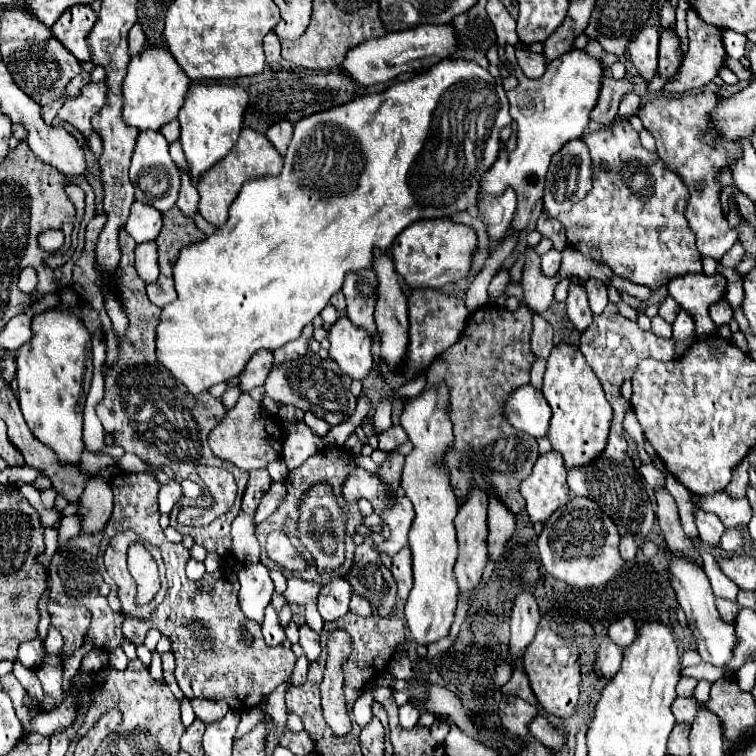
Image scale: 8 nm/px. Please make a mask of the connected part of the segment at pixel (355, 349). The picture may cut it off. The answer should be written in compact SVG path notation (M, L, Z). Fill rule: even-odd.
M342 315L332 329L328 331L330 339L330 357L338 363L338 367L350 377L364 381L372 369L370 355L370 337L364 329L358 329L350 323L346 315Z

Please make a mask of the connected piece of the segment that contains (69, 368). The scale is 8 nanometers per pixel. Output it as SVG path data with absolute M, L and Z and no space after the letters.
M68 311L34 315L32 329L34 337L16 351L18 401L22 415L34 437L48 445L60 461L78 465L86 449L82 441L82 407L88 395L84 373L86 369L92 369L90 333L82 321Z

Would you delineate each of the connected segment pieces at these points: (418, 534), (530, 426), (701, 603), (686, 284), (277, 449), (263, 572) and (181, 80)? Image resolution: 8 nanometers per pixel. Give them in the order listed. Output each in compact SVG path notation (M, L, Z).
M448 385L424 389L420 395L406 401L400 415L400 425L412 443L412 451L406 455L406 463L402 467L400 487L414 503L416 511L408 533L410 549L414 549L414 587L408 595L404 613L412 639L418 645L428 645L448 635L460 593L452 573L458 551L454 529L458 505L456 493L452 493L452 485L448 485L448 469L440 465L440 453L444 453L444 449L452 449L452 421L448 421Z
M532 385L518 387L516 393L510 395L510 399L506 403L506 415L508 415L508 421L516 429L520 429L536 439L548 435L552 411L550 411L550 405L546 403L544 395L540 391L536 391Z
M670 553L670 581L672 581L672 587L678 595L678 603L682 607L682 611L686 613L686 619L688 619L688 627L696 639L696 651L700 653L702 661L704 663L710 663L710 665L716 665L720 669L724 669L724 675L728 675L728 661L732 661L734 657L734 649L738 645L738 637L736 637L736 627L734 623L726 623L716 605L714 605L714 593L712 593L712 587L710 587L710 581L704 573L704 569L700 569L698 565L694 563L688 563L684 561L680 555L674 555Z
M722 273L716 275L684 275L668 283L670 297L678 301L682 309L690 313L696 325L696 337L708 337L716 333L716 325L710 319L710 305L724 299L728 279Z
M242 393L238 403L226 413L220 425L212 429L212 433L208 435L208 443L216 457L232 461L244 471L262 469L270 461L278 459L282 453L282 427L278 423L278 417L266 413L258 401L254 401L248 393Z
M262 563L256 565L244 565L238 573L240 581L240 609L248 619L254 619L262 623L264 611L272 601L274 595L274 581L268 573L268 569Z
M146 45L140 55L130 59L128 75L124 79L124 121L138 131L160 129L178 115L188 91L188 81L190 79L186 77L184 69L180 69L178 61L172 57L166 45L160 45L160 49L148 49Z

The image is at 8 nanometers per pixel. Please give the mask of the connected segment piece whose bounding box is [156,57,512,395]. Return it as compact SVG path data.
M448 59L436 63L432 69L428 69L422 75L416 75L404 83L396 83L388 87L382 93L372 93L358 97L354 101L348 101L344 105L336 105L328 111L314 113L312 117L304 117L294 125L294 137L288 147L288 153L284 157L284 169L278 177L260 177L246 181L234 203L230 205L230 217L228 221L210 237L206 237L200 243L192 243L180 251L180 257L174 265L174 281L178 299L162 309L160 325L156 333L156 357L158 361L178 379L182 381L192 395L198 395L204 389L210 389L216 383L222 383L226 379L232 379L240 375L240 371L246 367L248 359L260 351L260 349L278 349L296 337L300 337L300 331L304 325L312 323L312 319L328 305L330 297L338 293L344 285L348 271L360 271L370 269L374 263L374 251L380 249L382 253L388 251L392 241L398 237L400 231L404 231L410 223L418 219L436 219L436 217L452 217L460 211L476 209L478 205L478 193L480 193L480 181L484 173L494 165L498 151L500 151L500 139L498 133L502 127L512 123L512 117L508 113L508 99L502 85L488 73L488 69L482 69L476 61L468 59Z

